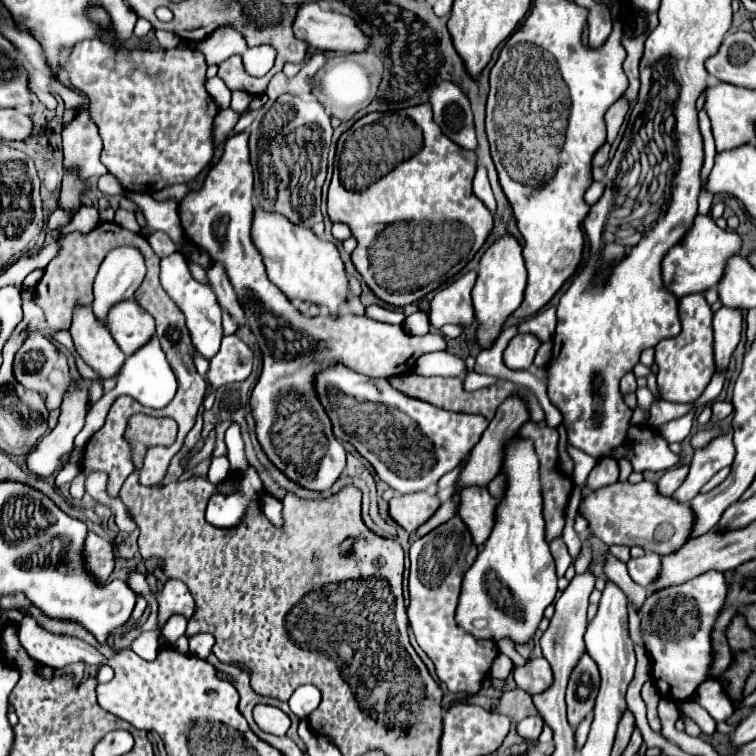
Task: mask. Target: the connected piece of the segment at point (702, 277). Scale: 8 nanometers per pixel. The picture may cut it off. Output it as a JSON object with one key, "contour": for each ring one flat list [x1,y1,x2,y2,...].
{"contour":[[697,215,685,239,675,245,663,259,663,281,677,297,689,293,703,293,711,287,717,287,727,269,727,261,735,255,741,255,741,247,743,241,737,233,727,233,719,229,709,215]]}

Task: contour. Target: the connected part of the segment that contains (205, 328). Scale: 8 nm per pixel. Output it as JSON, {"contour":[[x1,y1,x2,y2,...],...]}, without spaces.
{"contour":[[173,253,165,259,161,259,161,285,169,293,169,297,177,303,177,307,187,317,187,329,191,333,195,349,205,357,213,359,219,353,221,339,223,339,223,327,221,327,221,307,217,305,217,297,211,291,211,287,201,285,193,279,189,267,185,265,185,259,179,253]]}

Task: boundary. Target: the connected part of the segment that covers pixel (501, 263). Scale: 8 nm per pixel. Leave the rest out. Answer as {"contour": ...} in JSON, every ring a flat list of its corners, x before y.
{"contour":[[505,233,481,257,479,277,473,289,473,307,475,307,475,317,479,321,477,341,481,347,493,345,493,341,501,333,501,325,505,323,505,319,521,305,525,279,527,279,527,269,523,261,523,247,513,233]]}

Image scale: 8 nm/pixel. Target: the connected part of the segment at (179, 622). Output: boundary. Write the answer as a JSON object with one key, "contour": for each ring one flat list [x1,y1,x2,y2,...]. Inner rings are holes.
{"contour":[[171,619,167,625,165,625,165,637,175,643,179,637,185,635,185,629,187,629,187,621,185,619]]}

